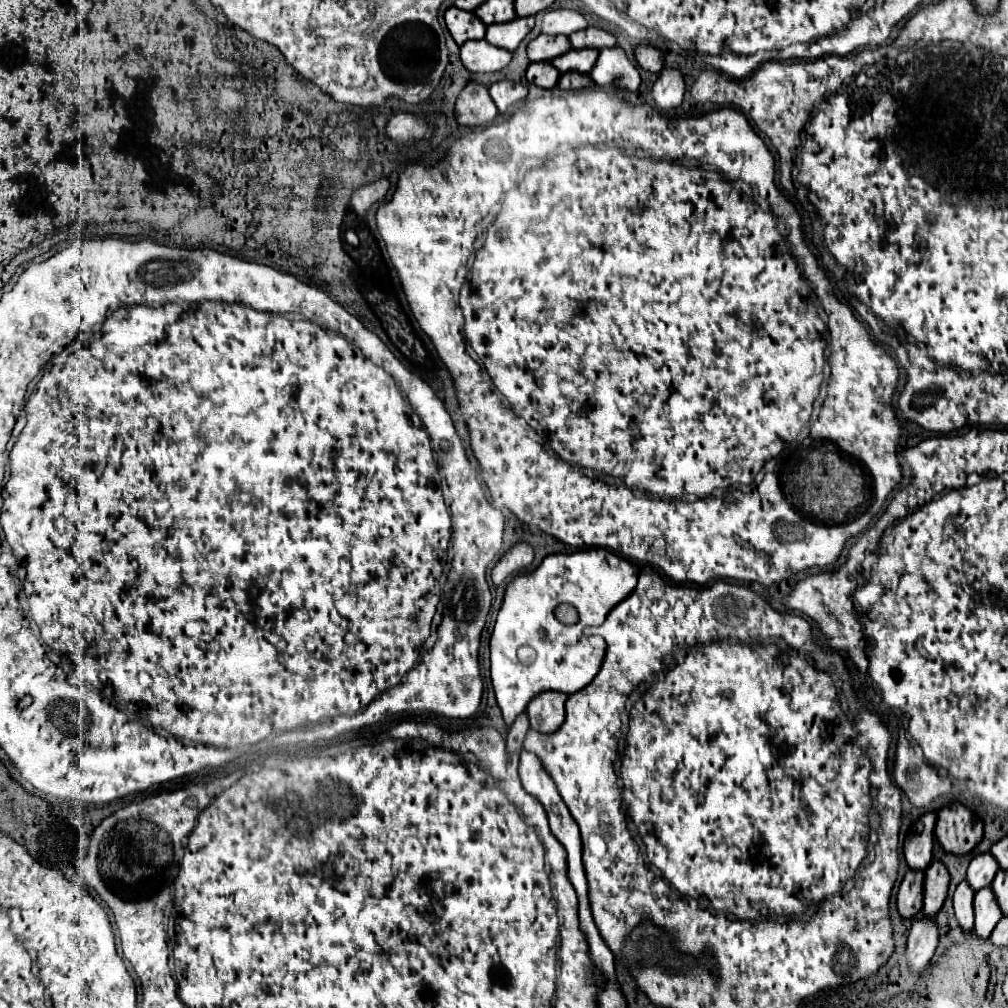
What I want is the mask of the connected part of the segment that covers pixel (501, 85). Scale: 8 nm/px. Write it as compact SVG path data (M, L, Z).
M498 81L488 91L500 113L506 113L514 103L526 99L526 93L528 93L528 89L524 85L510 83L510 81Z

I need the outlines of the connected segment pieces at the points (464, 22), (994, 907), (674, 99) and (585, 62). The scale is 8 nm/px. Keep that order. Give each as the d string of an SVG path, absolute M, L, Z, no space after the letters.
M458 7L446 11L446 27L458 45L464 45L470 39L484 39L486 31L486 25L472 11L462 11Z
M984 887L982 891L976 891L974 895L974 931L980 939L988 939L996 923L1002 919L1002 913L998 911L998 903L994 903L994 893L990 887Z
M664 69L652 87L652 99L656 107L660 111L674 109L682 103L682 97L684 97L684 79L680 71Z
M568 51L566 55L560 55L558 59L552 61L552 65L560 71L560 73L566 73L566 71L578 71L578 73L590 73L590 69L594 67L598 59L598 51Z

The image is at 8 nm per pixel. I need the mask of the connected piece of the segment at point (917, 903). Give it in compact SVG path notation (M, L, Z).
M908 871L900 891L898 891L898 913L902 919L914 917L922 909L922 883L924 873L922 871Z

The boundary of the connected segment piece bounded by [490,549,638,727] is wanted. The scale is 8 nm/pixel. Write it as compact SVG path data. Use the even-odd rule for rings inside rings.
M588 549L570 555L548 555L538 569L520 574L508 585L490 639L490 677L508 727L526 711L536 695L546 691L572 695L596 677L606 643L602 637L584 637L582 629L586 625L600 625L606 615L636 589L636 583L638 565L616 557L606 549ZM562 603L568 603L578 611L578 623L564 625L556 619L554 611ZM538 629L544 629L546 637L540 637ZM522 645L536 651L534 663L522 665L518 661L516 651Z

